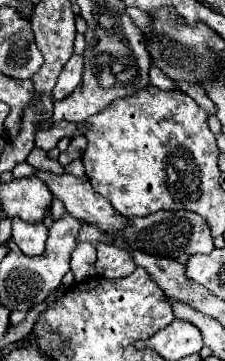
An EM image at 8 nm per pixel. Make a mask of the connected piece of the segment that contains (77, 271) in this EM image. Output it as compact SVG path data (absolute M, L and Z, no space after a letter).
M77 244L71 252L71 272L75 274L75 282L83 282L95 276L95 246L93 244Z

